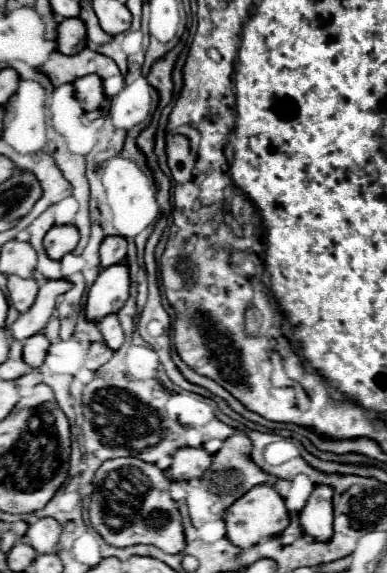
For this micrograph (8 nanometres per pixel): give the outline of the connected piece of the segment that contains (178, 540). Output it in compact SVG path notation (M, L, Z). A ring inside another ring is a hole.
M137 457L109 459L95 473L93 485L95 491L91 495L89 519L109 545L127 547L149 543L163 549L165 553L185 551L185 529L177 503L169 495L171 481L157 465L139 461Z

